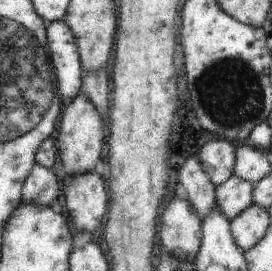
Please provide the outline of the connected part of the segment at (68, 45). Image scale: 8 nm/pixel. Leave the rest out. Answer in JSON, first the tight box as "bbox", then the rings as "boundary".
{"bbox":[46,20,84,104],"boundary":[[[63,20],[47,25],[46,46],[57,76],[58,94],[64,104],[81,92],[81,74],[84,70],[75,40],[71,28]]]}

